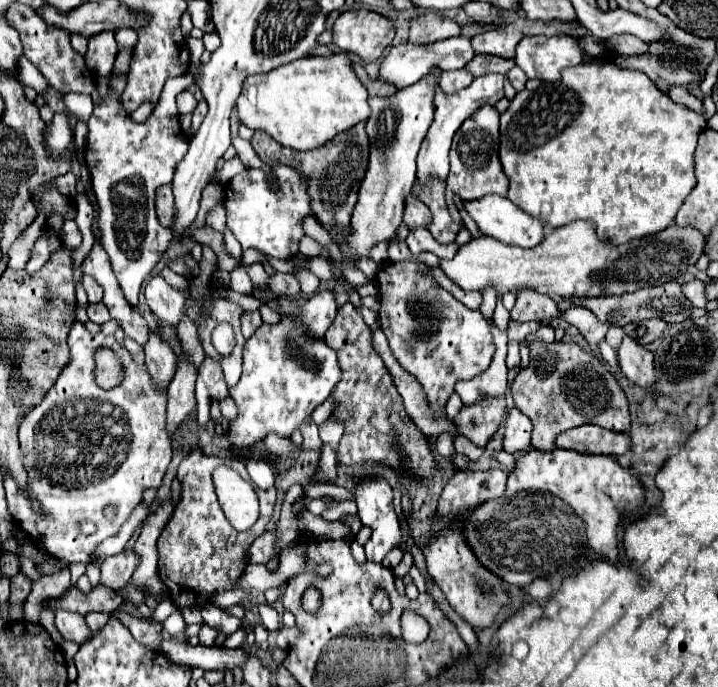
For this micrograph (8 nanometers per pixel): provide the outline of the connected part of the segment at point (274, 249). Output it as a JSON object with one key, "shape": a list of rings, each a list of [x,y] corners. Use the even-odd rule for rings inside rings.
{"shape":[[[275,165],[271,167],[273,173],[265,173],[263,169],[245,169],[239,175],[233,177],[225,185],[225,207],[227,207],[227,227],[233,231],[237,241],[241,243],[243,251],[245,249],[255,249],[267,257],[277,257],[277,259],[291,259],[299,253],[299,241],[303,237],[303,219],[305,217],[315,217],[311,209],[311,201],[307,195],[309,179],[299,173],[293,167],[287,165]],[[271,185],[277,185],[277,191],[271,191]]]}

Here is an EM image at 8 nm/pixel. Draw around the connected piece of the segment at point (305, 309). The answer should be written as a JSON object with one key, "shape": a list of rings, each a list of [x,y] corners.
{"shape":[[[315,293],[303,307],[301,307],[301,325],[309,337],[323,337],[329,325],[333,323],[333,317],[337,313],[335,305],[335,293]]]}

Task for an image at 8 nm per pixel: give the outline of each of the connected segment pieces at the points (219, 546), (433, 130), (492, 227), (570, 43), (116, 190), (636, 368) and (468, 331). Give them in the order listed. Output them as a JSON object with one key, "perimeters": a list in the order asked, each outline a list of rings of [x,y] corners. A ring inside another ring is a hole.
{"perimeters":[[[[201,449],[189,451],[189,455],[179,463],[177,467],[177,479],[181,481],[181,499],[175,505],[173,517],[165,525],[161,537],[159,537],[159,575],[167,589],[171,591],[173,603],[183,609],[183,607],[203,607],[211,593],[215,589],[231,589],[231,585],[237,583],[245,569],[245,549],[261,535],[265,533],[265,527],[271,519],[273,507],[275,507],[275,497],[277,489],[261,489],[257,485],[255,493],[259,495],[259,505],[261,505],[261,515],[259,521],[247,529],[247,531],[235,531],[229,521],[225,519],[217,495],[213,491],[211,483],[211,473],[217,465],[229,465],[237,469],[247,481],[249,475],[245,471],[245,465],[241,459],[233,457],[209,457]]],[[[491,73],[485,77],[477,77],[467,89],[457,91],[455,95],[446,96],[439,85],[436,86],[435,96],[433,97],[433,105],[435,105],[435,119],[429,127],[429,133],[421,145],[419,157],[417,157],[417,179],[425,181],[429,177],[437,177],[437,179],[447,179],[449,173],[449,147],[451,141],[457,133],[457,129],[463,125],[463,121],[471,119],[475,115],[477,109],[481,109],[483,105],[495,105],[499,99],[505,97],[503,93],[503,75]]],[[[485,195],[481,199],[475,199],[475,201],[467,201],[465,203],[469,215],[475,219],[475,223],[479,225],[479,229],[483,231],[483,235],[487,237],[493,237],[501,243],[507,243],[507,245],[517,245],[517,247],[533,247],[533,245],[539,245],[543,239],[545,239],[545,231],[547,231],[547,225],[525,213],[521,207],[513,205],[507,197],[501,197],[501,195]]],[[[537,35],[525,37],[517,45],[515,63],[527,73],[529,79],[559,81],[565,67],[579,65],[585,51],[579,39],[571,35]]],[[[185,73],[181,77],[169,79],[149,119],[145,123],[135,123],[120,101],[127,83],[127,74],[111,75],[107,93],[99,99],[99,103],[95,103],[93,115],[87,121],[89,135],[85,145],[85,163],[89,167],[91,185],[101,207],[101,245],[109,255],[125,301],[137,307],[141,283],[149,277],[151,269],[173,241],[171,229],[157,221],[155,191],[157,187],[173,181],[175,167],[185,157],[189,147],[189,139],[179,125],[175,95],[193,85],[193,77]]],[[[623,337],[623,343],[617,349],[617,361],[623,371],[623,375],[639,385],[639,387],[651,387],[655,381],[655,369],[653,369],[653,353],[645,349],[643,345],[635,343],[631,337]]],[[[417,259],[379,263],[379,321],[391,353],[399,365],[421,383],[433,419],[439,419],[445,413],[445,403],[453,393],[455,383],[481,375],[491,363],[495,345],[485,317],[479,311],[467,309],[449,291],[437,285],[429,273],[431,267]],[[445,305],[455,305],[455,315],[453,309],[447,309]],[[411,311],[415,311],[417,317],[413,317]]]]}

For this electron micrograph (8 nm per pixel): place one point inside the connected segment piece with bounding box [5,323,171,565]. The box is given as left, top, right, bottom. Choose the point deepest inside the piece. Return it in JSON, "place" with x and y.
{"place":[78,462]}

